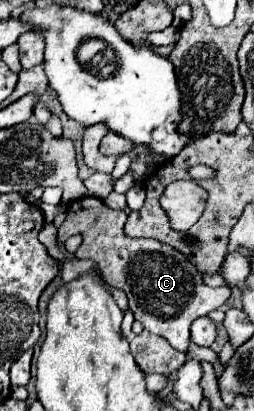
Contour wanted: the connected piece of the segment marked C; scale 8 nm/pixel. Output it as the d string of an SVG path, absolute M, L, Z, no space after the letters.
M86 196L68 206L66 220L58 228L58 242L66 242L70 236L82 234L84 242L76 256L94 260L100 266L106 284L126 292L128 308L132 310L134 318L142 322L144 330L166 338L178 352L188 352L190 324L196 318L206 316L210 310L220 308L228 300L230 288L206 286L200 272L172 246L158 240L126 236L126 218L128 216L124 210L110 210L102 200Z

